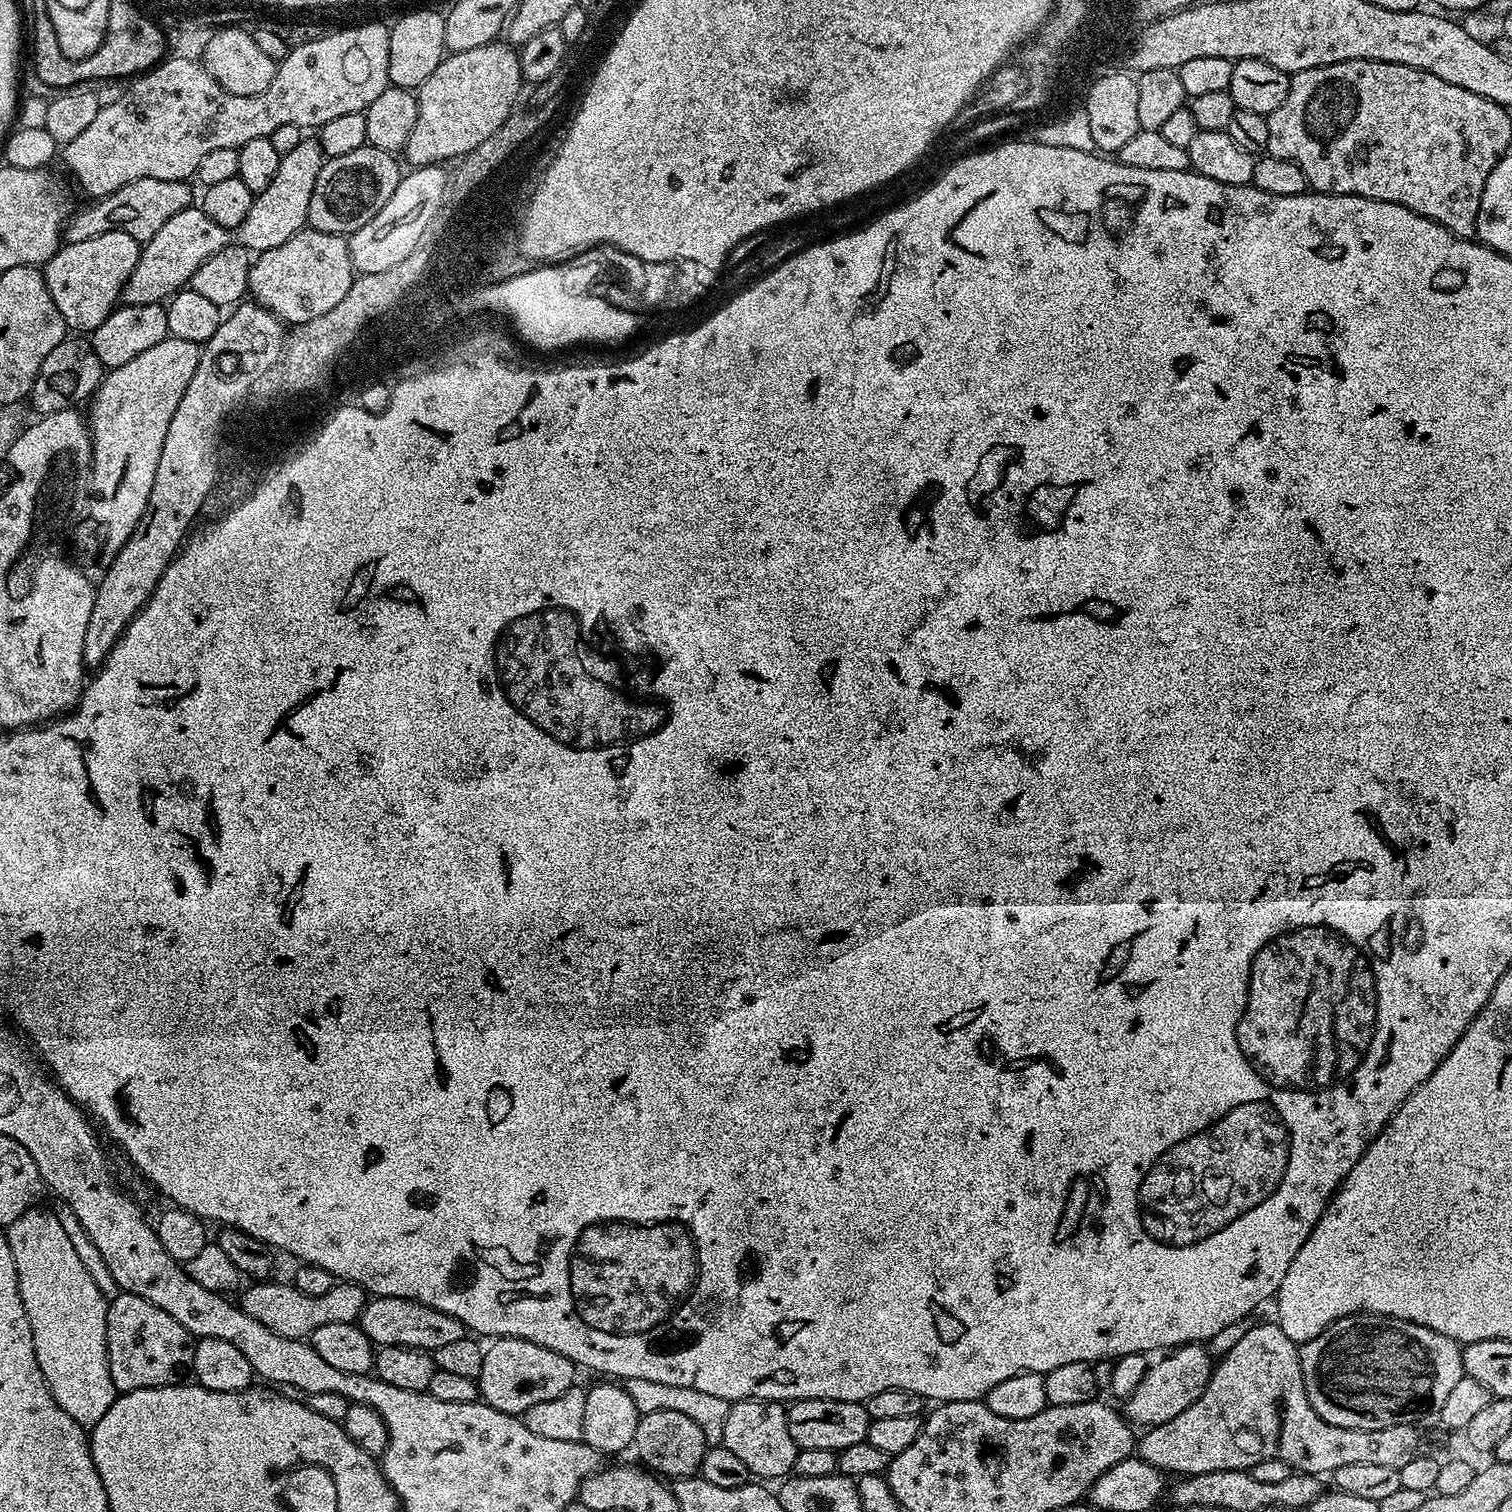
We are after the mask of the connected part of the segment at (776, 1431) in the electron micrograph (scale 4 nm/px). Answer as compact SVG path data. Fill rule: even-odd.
M774 1400L735 1401L726 1414L726 1430L722 1446L726 1450L730 1450L730 1454L736 1455L740 1461L746 1462L748 1471L753 1477L763 1478L765 1481L772 1480L775 1476L787 1477L792 1472L794 1458L798 1451L794 1438L790 1438L790 1426L785 1405Z

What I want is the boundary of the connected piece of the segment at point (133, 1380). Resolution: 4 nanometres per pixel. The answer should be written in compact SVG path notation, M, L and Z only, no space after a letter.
M120 1292L116 1294L116 1297L111 1297L106 1314L106 1346L108 1347L110 1378L114 1382L117 1393L120 1394L181 1383L187 1377L184 1375L189 1375L192 1367L194 1347L192 1335L184 1329L182 1322L174 1322L174 1318L166 1314L166 1310L158 1310L154 1302L146 1298L138 1298L138 1294Z

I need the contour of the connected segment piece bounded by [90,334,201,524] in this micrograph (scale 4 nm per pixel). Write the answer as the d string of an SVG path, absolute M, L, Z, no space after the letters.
M170 334L165 340L158 342L158 346L150 346L150 350L138 354L138 358L130 358L130 362L126 362L126 366L111 369L101 379L99 388L91 397L92 424L90 420L90 437L92 439L92 449L95 451L97 464L100 464L100 476L112 476L112 479L116 480L116 484L124 484L124 504L128 504L128 524L137 524L150 502L150 490L154 490L154 474L158 470L158 458L162 454L162 442L166 442L166 430L170 426L170 418L174 418L174 410L178 410L178 402L182 402L182 394L186 394L186 386L190 386L190 378L194 378L194 370L198 370L200 350L201 345L186 342L182 338Z

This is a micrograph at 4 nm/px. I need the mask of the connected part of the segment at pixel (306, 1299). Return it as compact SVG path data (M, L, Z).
M338 1282L326 1294L311 1296L302 1294L302 1290L296 1288L295 1283L288 1284L252 1284L248 1289L243 1289L244 1297L238 1300L241 1308L254 1322L262 1322L266 1330L274 1330L282 1338L291 1340L304 1340L311 1337L318 1326L330 1326L330 1322L346 1322L351 1324L359 1321L364 1313L366 1293L356 1284Z

